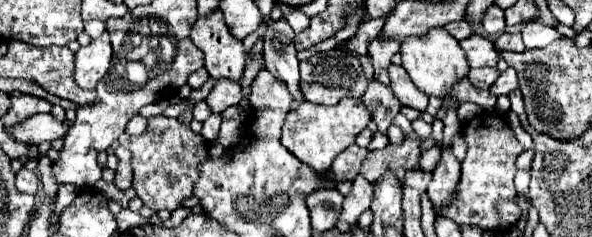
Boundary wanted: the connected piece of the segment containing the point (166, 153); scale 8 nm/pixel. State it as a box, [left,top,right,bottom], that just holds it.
[120,116,208,212]

